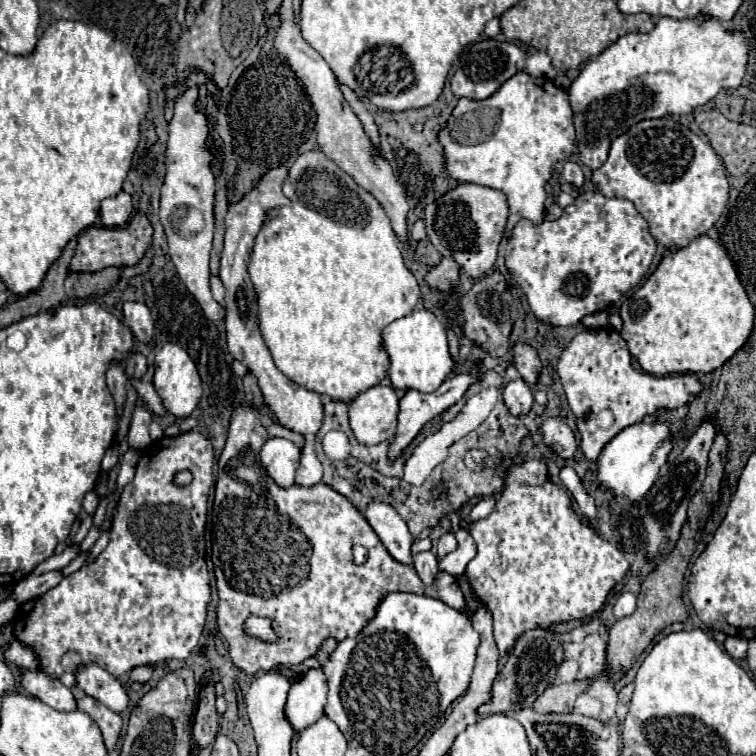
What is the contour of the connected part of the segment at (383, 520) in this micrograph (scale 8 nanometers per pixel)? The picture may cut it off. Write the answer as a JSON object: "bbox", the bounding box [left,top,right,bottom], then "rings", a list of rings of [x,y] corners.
{"bbox":[364,502,412,566],"rings":[[[374,502],[364,510],[364,518],[370,522],[390,556],[400,564],[412,566],[412,534],[400,514],[390,504]]]}

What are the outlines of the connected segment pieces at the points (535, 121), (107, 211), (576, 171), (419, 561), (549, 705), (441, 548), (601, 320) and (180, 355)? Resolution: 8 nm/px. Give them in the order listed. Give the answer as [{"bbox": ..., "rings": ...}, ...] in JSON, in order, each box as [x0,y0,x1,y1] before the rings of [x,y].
[{"bbox":[438,72,576,238],"rings":[[[516,72],[486,100],[460,98],[448,124],[440,130],[438,136],[446,152],[448,176],[494,188],[506,196],[510,208],[504,226],[506,238],[522,218],[532,224],[544,222],[544,184],[550,180],[554,164],[576,152],[572,116],[566,90],[548,78],[532,78],[526,72]]]},{"bbox":[102,192,132,228],"rings":[[[120,192],[102,202],[102,224],[108,228],[122,228],[132,214],[132,198]]]},{"bbox":[562,162,584,186],"rings":[[[564,162],[564,170],[562,170],[562,176],[566,182],[570,182],[572,186],[582,186],[584,184],[584,174],[582,174],[582,168],[576,164],[576,162]]]},{"bbox":[414,552,438,584],"rings":[[[418,552],[414,556],[414,568],[424,584],[432,584],[438,574],[438,558],[432,552]]]},{"bbox":[534,682,586,712],"rings":[[[570,682],[570,684],[558,684],[548,686],[544,694],[540,694],[534,702],[536,712],[570,712],[576,696],[586,690],[586,682]]]},{"bbox":[438,532,456,558],"rings":[[[448,532],[448,534],[444,534],[444,536],[440,536],[440,540],[438,540],[438,558],[444,558],[446,554],[450,554],[450,552],[454,552],[456,550],[456,536],[452,534],[452,532]]]},{"bbox":[582,312,608,328],"rings":[[[596,312],[596,314],[590,314],[590,316],[584,316],[582,324],[586,328],[604,328],[608,324],[608,312]]]},{"bbox":[152,344,202,418],"rings":[[[164,344],[162,350],[155,356],[154,364],[156,368],[152,382],[156,392],[164,400],[166,410],[178,418],[190,416],[202,398],[202,382],[194,360],[178,344]]]}]

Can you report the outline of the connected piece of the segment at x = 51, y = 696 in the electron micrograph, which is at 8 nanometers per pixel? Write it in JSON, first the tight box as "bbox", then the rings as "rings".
{"bbox":[22,670,76,712],"rings":[[[30,670],[22,674],[22,686],[48,706],[56,708],[58,712],[72,712],[76,710],[76,698],[70,688],[66,688],[60,680],[48,678],[38,670]]]}

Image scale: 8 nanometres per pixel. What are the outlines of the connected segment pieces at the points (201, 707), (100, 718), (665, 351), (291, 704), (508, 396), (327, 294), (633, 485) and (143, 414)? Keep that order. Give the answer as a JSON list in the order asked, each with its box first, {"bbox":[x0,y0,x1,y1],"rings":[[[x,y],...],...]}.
[{"bbox":[192,684,218,748],"rings":[[[206,684],[198,694],[198,706],[192,726],[192,738],[200,748],[210,746],[218,734],[218,712],[214,700],[216,700],[214,684]]]},{"bbox":[78,696,122,750],"rings":[[[86,696],[82,700],[78,700],[78,710],[86,712],[102,730],[104,734],[104,742],[106,742],[106,748],[112,750],[118,742],[118,736],[120,736],[120,730],[122,730],[122,718],[118,712],[106,708],[102,702],[98,702],[96,698],[92,696]]]},{"bbox":[620,236,754,376],"rings":[[[700,236],[686,248],[664,254],[656,272],[622,302],[620,318],[624,322],[620,336],[626,340],[630,354],[640,362],[642,370],[654,376],[666,376],[712,372],[720,368],[748,340],[754,322],[754,308],[724,248],[708,236]]]},{"bbox":[286,668,328,732],"rings":[[[322,668],[308,670],[300,680],[292,684],[286,702],[286,718],[296,732],[308,728],[324,714],[326,692],[328,684]]]},{"bbox":[504,378,534,416],"rings":[[[516,378],[504,386],[504,402],[510,408],[510,412],[518,416],[518,414],[528,414],[528,410],[532,408],[534,396],[530,386],[522,378]]]},{"bbox":[248,150,420,402],"rings":[[[312,150],[306,152],[304,156],[298,156],[294,166],[290,168],[290,176],[284,184],[284,194],[290,198],[290,205],[284,205],[272,210],[262,226],[258,236],[254,241],[254,250],[250,256],[248,272],[252,278],[252,284],[258,292],[258,314],[260,314],[260,330],[262,336],[274,356],[276,366],[296,384],[314,390],[318,394],[326,394],[336,402],[352,402],[360,392],[378,386],[386,378],[388,370],[388,354],[382,348],[382,330],[394,322],[396,318],[412,314],[414,306],[418,304],[420,298],[420,288],[414,278],[414,274],[404,266],[402,252],[396,240],[394,230],[390,228],[390,218],[386,216],[384,208],[376,202],[372,194],[368,194],[364,188],[360,188],[344,170],[340,170],[334,162],[330,162],[322,152]]]},{"bbox":[596,420,672,502],"rings":[[[654,420],[650,424],[638,422],[624,428],[614,436],[598,458],[596,484],[608,488],[614,496],[628,496],[632,502],[638,502],[658,480],[660,468],[666,464],[668,454],[672,452],[672,434],[670,422]]]},{"bbox":[128,406,152,450],"rings":[[[138,406],[134,410],[134,416],[132,416],[132,422],[130,422],[130,430],[128,430],[128,444],[132,448],[144,450],[152,442],[150,434],[148,434],[148,424],[150,422],[152,422],[150,410],[144,408],[144,406]]]}]

